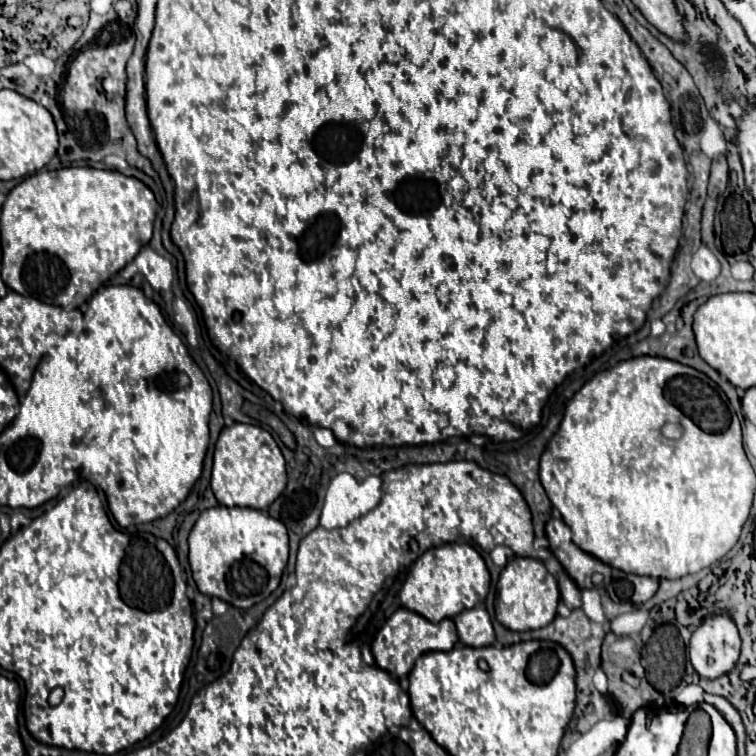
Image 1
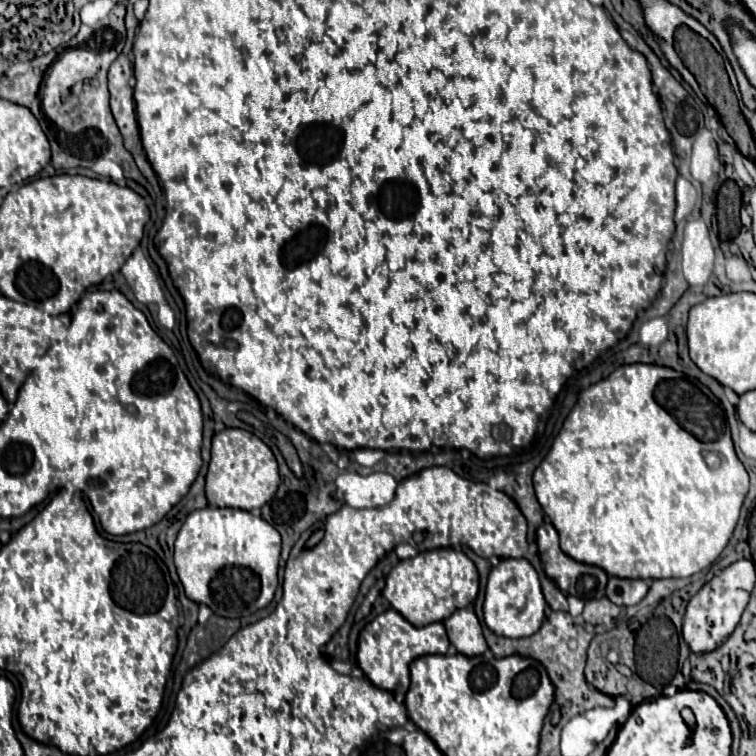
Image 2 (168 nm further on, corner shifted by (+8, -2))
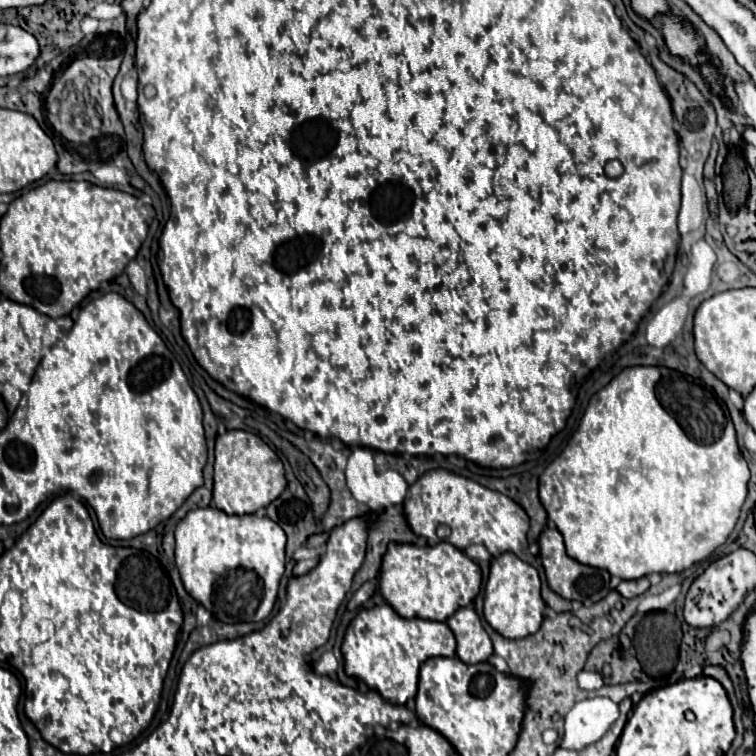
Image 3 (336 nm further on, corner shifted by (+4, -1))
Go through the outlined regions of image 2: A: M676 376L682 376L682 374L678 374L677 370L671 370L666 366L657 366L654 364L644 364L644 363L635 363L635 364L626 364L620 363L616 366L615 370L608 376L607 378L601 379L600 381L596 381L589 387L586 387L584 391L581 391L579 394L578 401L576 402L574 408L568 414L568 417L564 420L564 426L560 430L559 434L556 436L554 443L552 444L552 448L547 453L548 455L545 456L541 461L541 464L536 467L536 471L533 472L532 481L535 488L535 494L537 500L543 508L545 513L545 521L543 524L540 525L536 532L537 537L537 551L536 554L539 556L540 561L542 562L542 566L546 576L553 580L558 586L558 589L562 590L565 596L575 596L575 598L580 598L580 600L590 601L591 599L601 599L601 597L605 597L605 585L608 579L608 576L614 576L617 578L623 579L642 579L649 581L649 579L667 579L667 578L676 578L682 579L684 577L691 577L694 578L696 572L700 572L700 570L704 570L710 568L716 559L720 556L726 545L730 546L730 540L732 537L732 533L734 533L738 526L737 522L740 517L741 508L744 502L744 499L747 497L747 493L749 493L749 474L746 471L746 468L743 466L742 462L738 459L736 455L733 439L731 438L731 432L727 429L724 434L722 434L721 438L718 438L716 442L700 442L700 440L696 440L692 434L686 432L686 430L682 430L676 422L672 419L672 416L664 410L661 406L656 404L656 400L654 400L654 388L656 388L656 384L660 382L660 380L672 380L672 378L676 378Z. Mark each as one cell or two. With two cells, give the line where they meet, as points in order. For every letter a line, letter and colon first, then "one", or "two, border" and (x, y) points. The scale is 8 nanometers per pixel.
A: two, border (546, 518), (556, 530), (559, 547), (565, 553), (578, 561), (597, 565), (608, 575)

